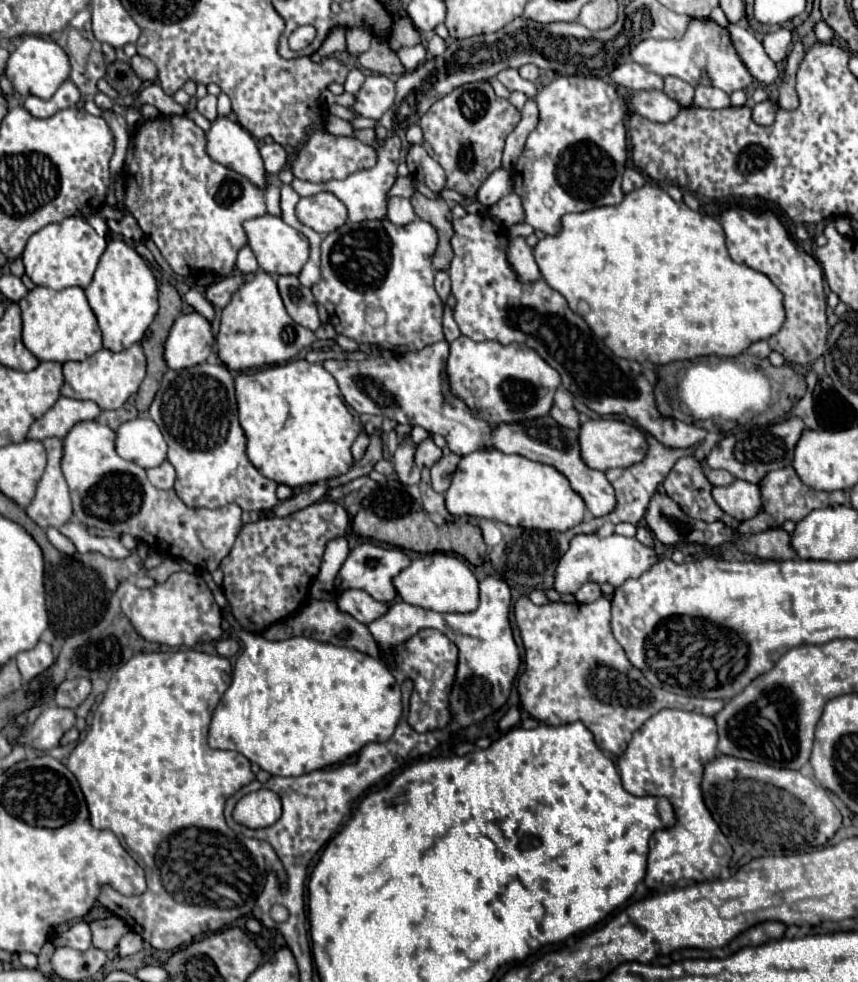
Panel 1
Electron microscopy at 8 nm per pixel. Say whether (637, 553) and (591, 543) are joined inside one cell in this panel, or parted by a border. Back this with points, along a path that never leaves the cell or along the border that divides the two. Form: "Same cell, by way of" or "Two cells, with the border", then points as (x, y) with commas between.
Same cell, by way of (614, 553)

